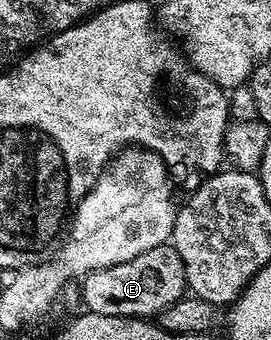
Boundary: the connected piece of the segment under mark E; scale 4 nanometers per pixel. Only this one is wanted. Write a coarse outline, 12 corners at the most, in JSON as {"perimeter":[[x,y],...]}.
{"perimeter":[[172,244],[86,274],[88,313],[159,316],[187,290]]}

